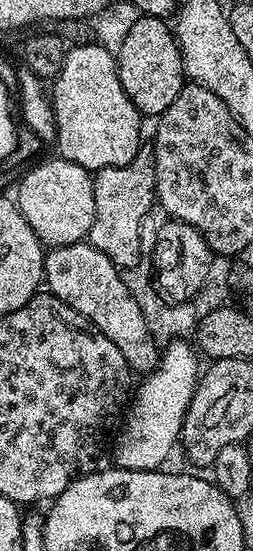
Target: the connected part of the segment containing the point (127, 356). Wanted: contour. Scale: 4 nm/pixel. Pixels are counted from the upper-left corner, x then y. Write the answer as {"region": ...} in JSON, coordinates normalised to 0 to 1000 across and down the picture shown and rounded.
{"region":[[[300,439],[261,446],[206,448],[178,463],[174,517],[190,532],[217,535],[249,552],[296,559],[312,574],[344,574],[344,581],[375,586],[486,639],[486,653],[510,657],[514,673],[585,681],[617,672],[636,653],[640,630],[597,595],[581,592],[581,581],[538,548],[538,532],[510,528],[502,514],[478,506],[482,492],[391,450],[375,450],[348,439]]]}

